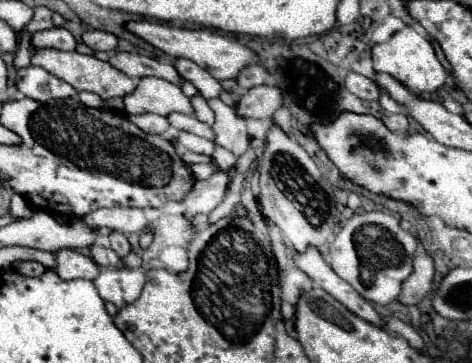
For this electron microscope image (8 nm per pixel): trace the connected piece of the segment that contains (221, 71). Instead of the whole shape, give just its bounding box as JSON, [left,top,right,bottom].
[127,21,257,81]

